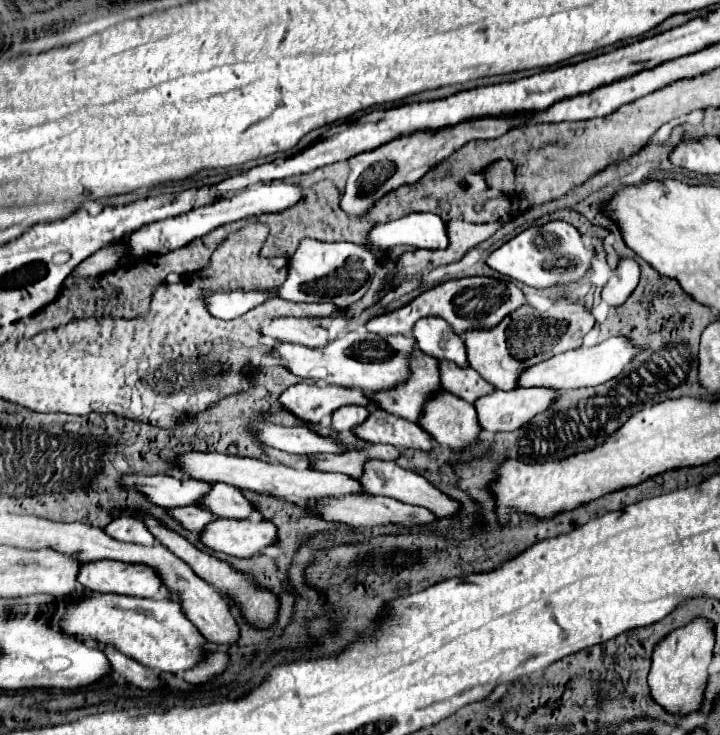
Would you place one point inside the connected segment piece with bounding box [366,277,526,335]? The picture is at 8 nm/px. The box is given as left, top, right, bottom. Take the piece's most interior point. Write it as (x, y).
(475, 302)

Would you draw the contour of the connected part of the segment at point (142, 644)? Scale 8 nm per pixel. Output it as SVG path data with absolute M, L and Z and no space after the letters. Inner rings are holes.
M90 593L88 597L58 609L54 613L54 623L64 633L76 635L86 643L98 641L102 645L112 645L120 653L160 673L190 671L200 665L200 661L204 661L208 655L208 641L204 641L196 625L192 625L184 617L182 607L176 601L168 599L140 599L126 595Z

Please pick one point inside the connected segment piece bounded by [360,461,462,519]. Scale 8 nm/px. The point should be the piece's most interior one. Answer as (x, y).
(385, 478)

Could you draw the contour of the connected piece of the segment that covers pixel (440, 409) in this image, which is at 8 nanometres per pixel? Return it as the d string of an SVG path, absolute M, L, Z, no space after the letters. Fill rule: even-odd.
M440 391L428 405L418 421L440 445L450 447L452 451L462 451L480 441L480 421L476 409L462 401L460 397Z

